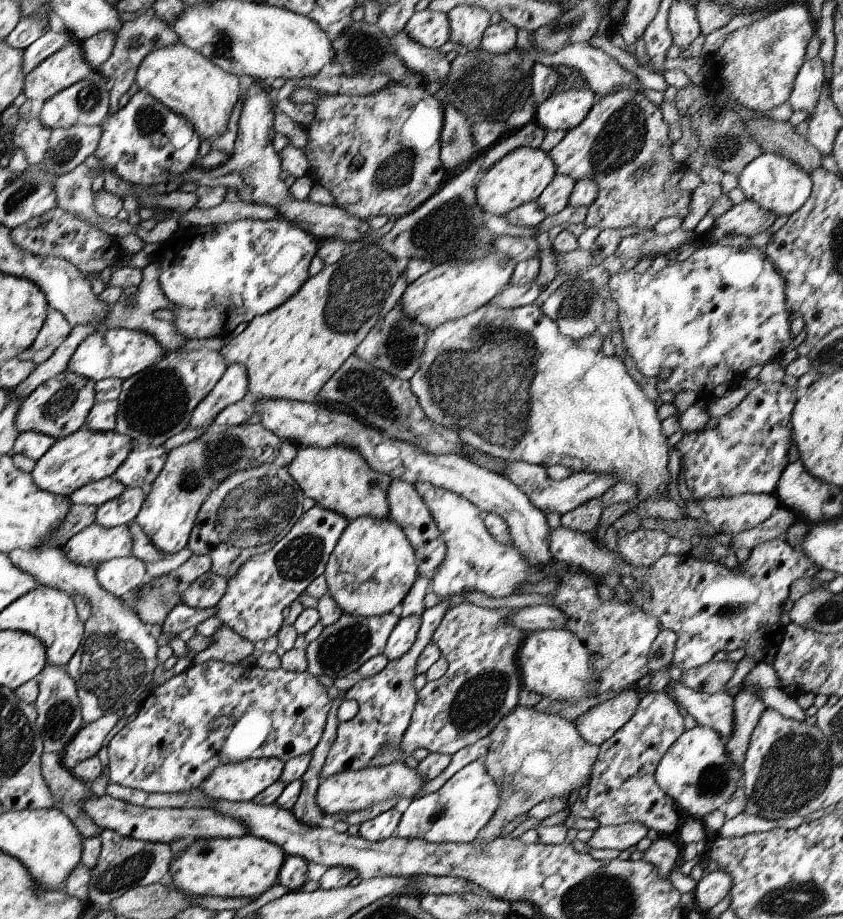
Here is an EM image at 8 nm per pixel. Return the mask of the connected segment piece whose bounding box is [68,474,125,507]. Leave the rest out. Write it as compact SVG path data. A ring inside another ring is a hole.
M112 474L102 480L98 480L98 482L91 482L82 488L78 488L68 498L74 504L98 507L113 498L118 498L124 489L124 484L116 478L115 474Z

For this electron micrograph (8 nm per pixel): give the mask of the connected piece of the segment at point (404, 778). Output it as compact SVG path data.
M392 762L384 766L369 766L357 771L339 772L319 782L316 790L316 806L323 815L358 812L380 802L394 798L414 798L425 784L420 769L412 769L404 762Z

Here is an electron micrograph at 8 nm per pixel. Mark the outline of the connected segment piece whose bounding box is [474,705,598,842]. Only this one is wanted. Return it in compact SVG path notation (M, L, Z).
M516 706L504 720L488 734L492 740L488 754L482 758L488 774L502 786L502 804L492 820L478 834L475 842L488 842L500 837L502 828L520 814L531 813L531 808L552 798L570 797L576 786L588 786L592 766L596 762L598 745L588 744L575 723L557 714L542 714L534 707Z

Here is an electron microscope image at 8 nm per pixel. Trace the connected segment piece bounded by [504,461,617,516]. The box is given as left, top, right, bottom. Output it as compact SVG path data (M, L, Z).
M504 461L504 476L508 477L515 485L519 486L521 491L526 493L530 502L548 513L558 512L560 516L586 504L589 500L598 499L610 486L614 485L617 480L614 476L604 476L601 474L590 474L589 472L573 472L568 478L556 482L550 480L547 475L547 468L525 462Z

